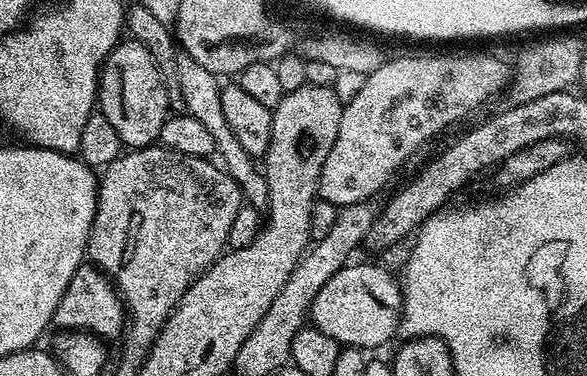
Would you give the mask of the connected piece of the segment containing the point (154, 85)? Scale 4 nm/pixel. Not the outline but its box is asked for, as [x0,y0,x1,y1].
[99,38,171,149]

